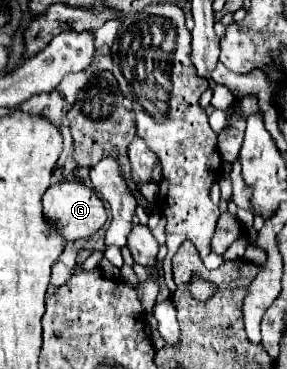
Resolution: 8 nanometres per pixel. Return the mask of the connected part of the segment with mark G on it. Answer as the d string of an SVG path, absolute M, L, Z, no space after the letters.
M71 180L71 182L61 182L61 184L49 186L47 192L43 194L43 208L45 208L47 218L65 234L67 240L89 238L107 220L103 200L95 194L95 190L85 186L81 180Z

